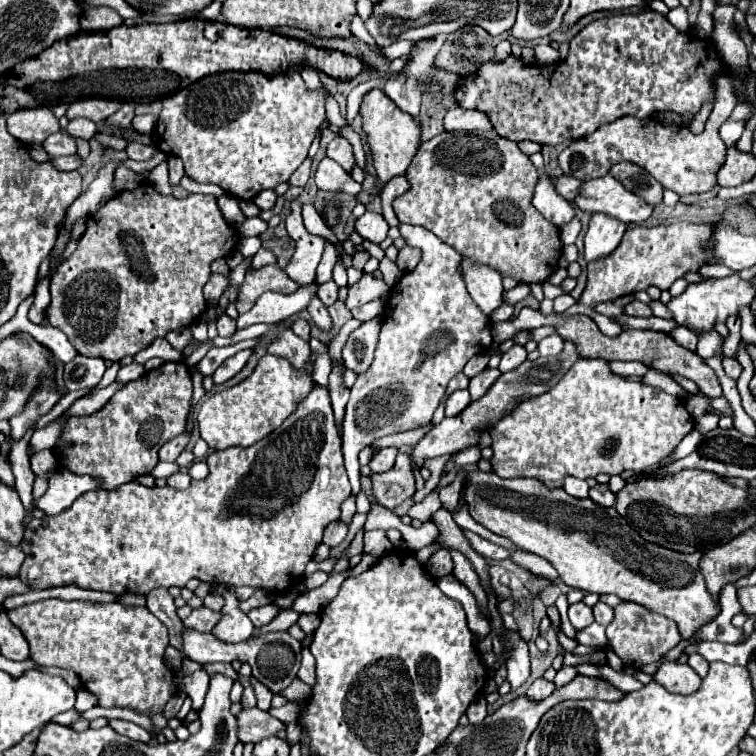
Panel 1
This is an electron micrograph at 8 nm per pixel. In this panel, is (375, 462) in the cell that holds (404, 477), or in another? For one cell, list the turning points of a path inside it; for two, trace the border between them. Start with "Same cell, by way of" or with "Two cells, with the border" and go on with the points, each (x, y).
Two cells, with the border (373, 472), (383, 473), (392, 469), (396, 457), (398, 456), (398, 453), (400, 451)

